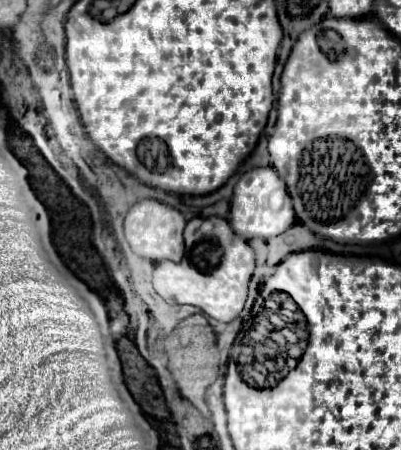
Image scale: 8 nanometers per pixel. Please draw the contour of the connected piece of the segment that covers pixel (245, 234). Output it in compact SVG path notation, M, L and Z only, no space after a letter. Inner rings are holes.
M270 166L268 168L252 168L252 170L244 172L240 176L238 184L234 186L234 196L230 202L232 202L232 206L230 206L228 222L230 222L232 230L238 236L242 236L244 240L274 238L274 236L286 232L296 222L292 200L286 192L286 182Z

